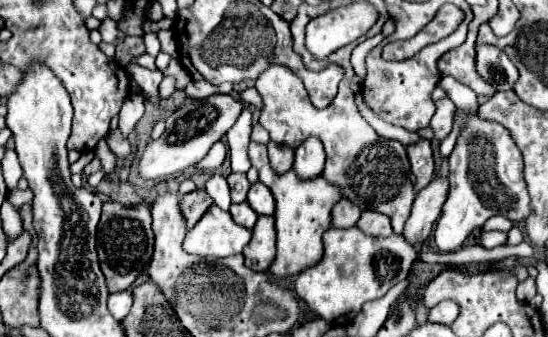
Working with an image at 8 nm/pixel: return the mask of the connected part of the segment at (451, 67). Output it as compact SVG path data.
M471 22L467 40L459 48L453 48L447 54L443 54L443 58L439 60L439 72L453 76L461 84L469 86L471 90L475 90L477 96L489 98L496 93L495 88L483 78L479 78L479 74L475 72L475 38L479 24L481 22Z

